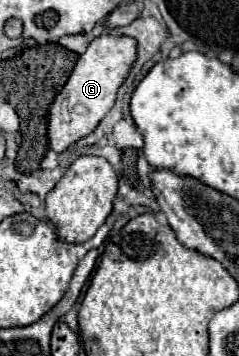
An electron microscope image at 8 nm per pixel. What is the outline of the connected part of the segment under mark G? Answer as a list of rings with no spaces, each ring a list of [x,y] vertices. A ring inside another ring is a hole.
[[[101,35],[89,43],[87,51],[77,59],[67,83],[51,103],[49,127],[47,127],[49,149],[53,149],[55,153],[63,153],[73,143],[87,137],[99,125],[99,121],[111,111],[117,91],[125,81],[129,67],[135,61],[137,53],[135,45],[137,43],[131,37],[113,37],[113,35]]]

